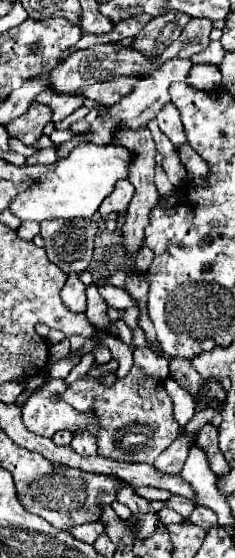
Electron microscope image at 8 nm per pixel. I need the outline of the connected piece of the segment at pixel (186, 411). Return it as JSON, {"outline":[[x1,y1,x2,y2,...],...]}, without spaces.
{"outline":[[168,378,164,382,164,388,172,396,172,400,174,400,174,418,180,424,180,428,184,428,192,420,192,416,194,416,192,396,184,388,180,388,172,378]]}

